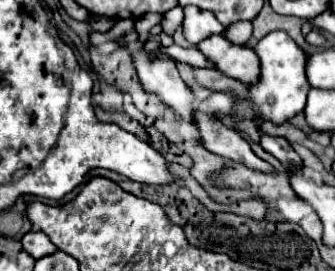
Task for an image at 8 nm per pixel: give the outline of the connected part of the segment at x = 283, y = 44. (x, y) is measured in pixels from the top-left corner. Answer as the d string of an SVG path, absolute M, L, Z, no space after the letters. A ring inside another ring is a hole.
M269 32L253 46L253 50L261 62L261 76L257 82L247 84L247 90L245 90L247 96L243 100L257 106L261 120L269 120L273 124L283 124L289 118L293 118L295 114L303 112L303 108L305 108L307 92L311 88L305 78L307 56L293 42L293 38L285 32Z

